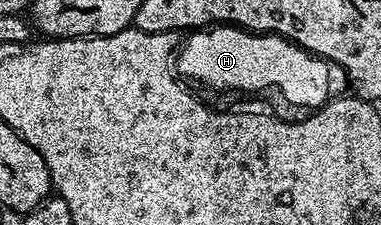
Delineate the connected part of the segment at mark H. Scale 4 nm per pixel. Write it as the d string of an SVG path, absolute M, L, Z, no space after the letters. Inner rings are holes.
M234 25L195 30L188 36L175 56L175 70L182 79L189 77L219 90L263 90L273 86L287 103L307 108L303 110L320 108L331 98L332 65L281 36L250 33Z

